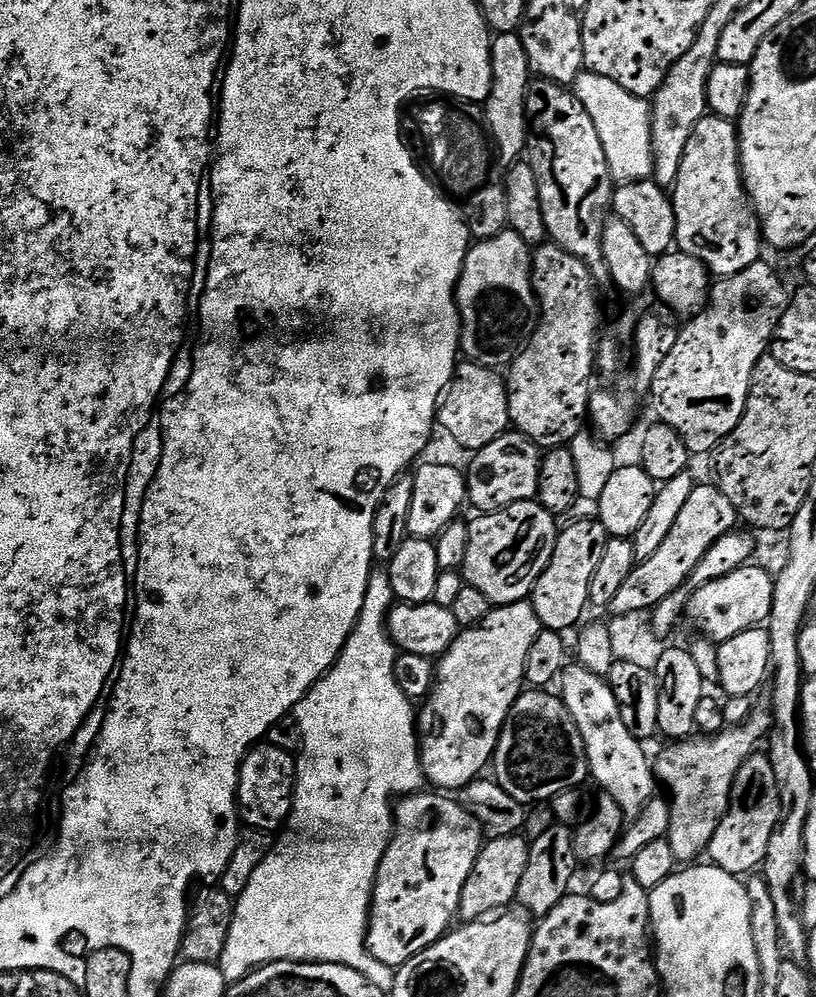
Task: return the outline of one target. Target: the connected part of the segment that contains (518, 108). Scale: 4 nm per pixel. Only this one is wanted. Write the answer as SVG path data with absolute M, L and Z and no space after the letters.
M516 32L499 33L492 42L492 89L486 101L488 107L486 128L490 133L495 155L504 166L517 163L525 155L528 147L530 131L528 90L532 79L530 62L526 58L522 38Z

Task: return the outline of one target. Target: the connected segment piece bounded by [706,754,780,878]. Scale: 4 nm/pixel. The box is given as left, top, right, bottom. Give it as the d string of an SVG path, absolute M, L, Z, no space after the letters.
M754 754L748 759L738 772L736 783L742 788L744 784L744 793L735 797L718 830L714 830L714 838L706 856L717 868L726 870L726 874L744 878L755 873L764 863L766 846L770 844L770 834L774 834L774 826L780 813L780 791L776 785L774 770L764 754Z

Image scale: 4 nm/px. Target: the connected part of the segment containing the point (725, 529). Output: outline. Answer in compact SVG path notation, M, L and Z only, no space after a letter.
M701 483L696 491L690 494L686 507L678 513L670 535L662 542L657 553L637 563L630 578L626 578L626 583L618 590L610 609L611 615L632 616L635 612L651 613L669 598L674 590L688 582L690 574L702 562L707 551L737 527L738 517L734 506L730 506L730 498L726 498L726 494L722 494L719 488L708 484Z

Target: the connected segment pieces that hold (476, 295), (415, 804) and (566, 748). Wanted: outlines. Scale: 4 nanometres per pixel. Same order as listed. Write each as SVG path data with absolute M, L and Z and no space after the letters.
M514 231L473 243L464 259L460 282L456 285L456 302L460 309L460 347L471 363L497 370L507 369L532 341L538 323L538 301L532 283L532 257L530 246Z
M413 794L403 797L394 808L394 831L392 842L384 851L384 857L380 860L380 869L376 875L376 884L372 888L372 910L368 913L368 949L370 954L378 962L390 966L394 970L399 970L403 964L410 962L422 950L426 950L431 944L437 944L440 939L453 927L452 919L457 919L460 910L460 899L462 898L462 886L466 886L466 878L470 878L470 870L474 870L474 862L478 858L482 847L482 829L469 814L467 808L455 799L447 800L447 795L432 794L436 796L424 796L425 794Z
M528 690L516 699L508 721L504 723L504 729L500 731L496 754L492 758L491 767L496 768L496 783L502 786L502 790L506 790L506 794L510 794L510 798L525 806L540 806L551 802L558 794L579 789L583 785L580 783L584 779L587 781L590 776L582 734L578 734L578 726L570 710L566 710L563 700L559 695L552 693L551 696L550 693L548 690Z

